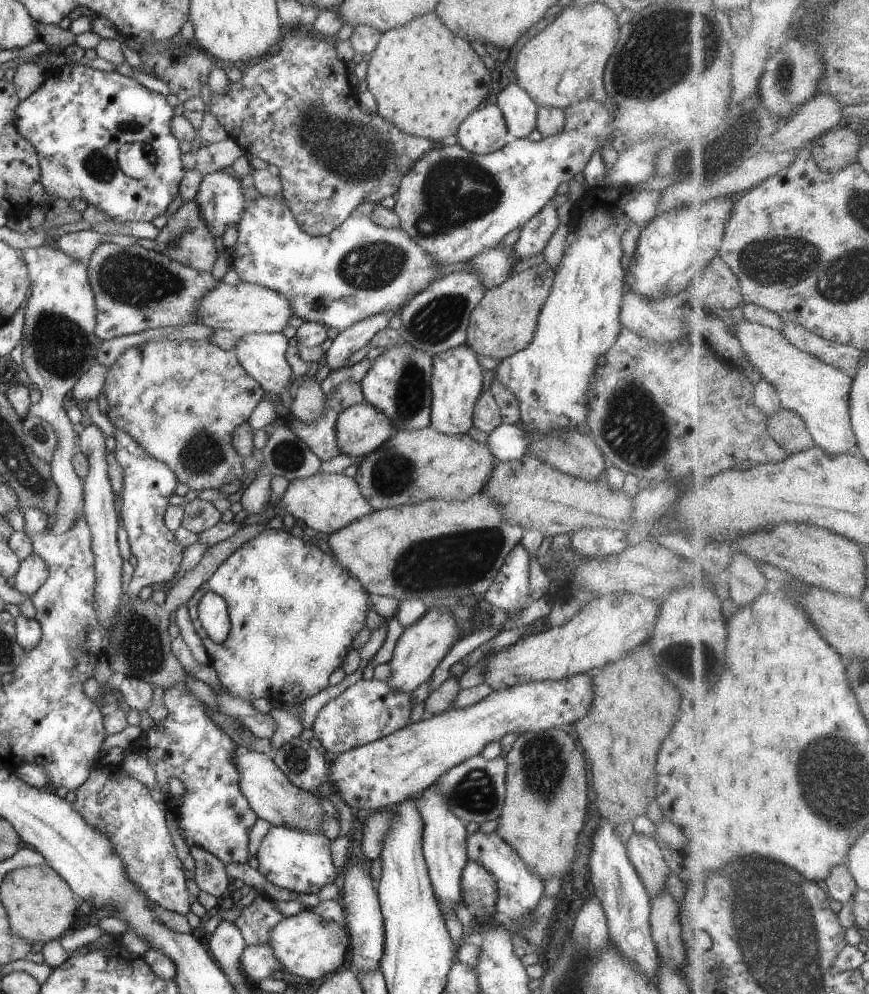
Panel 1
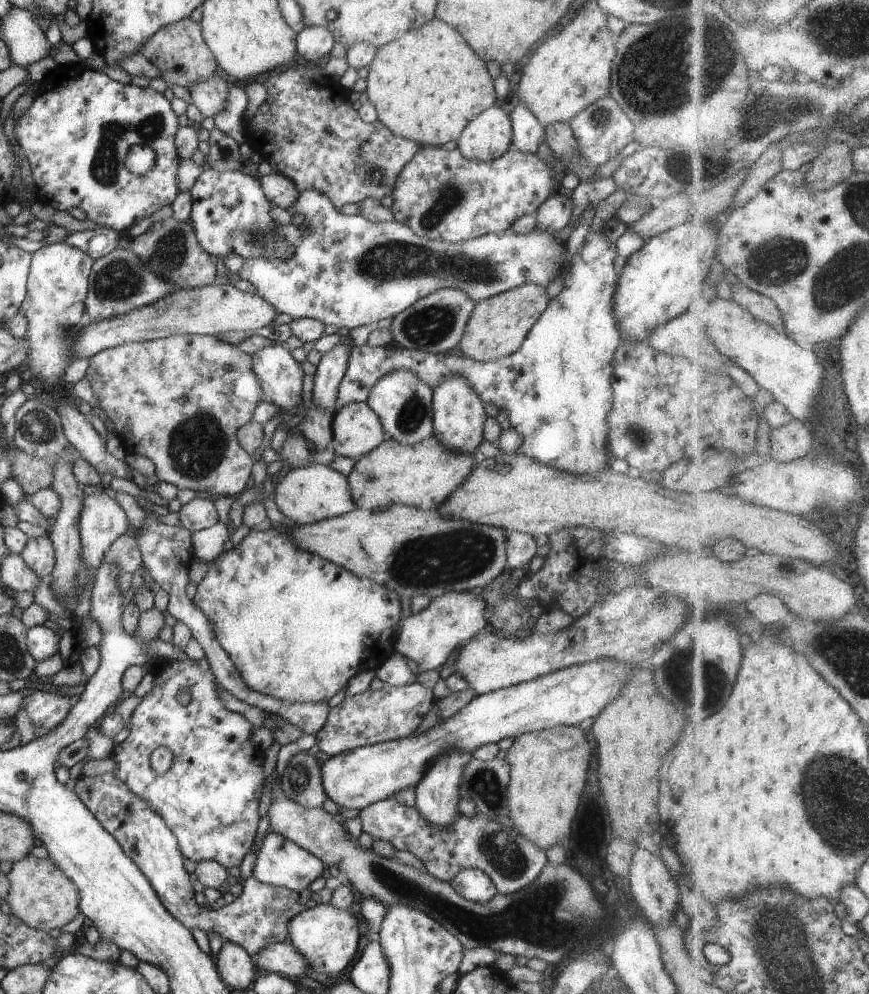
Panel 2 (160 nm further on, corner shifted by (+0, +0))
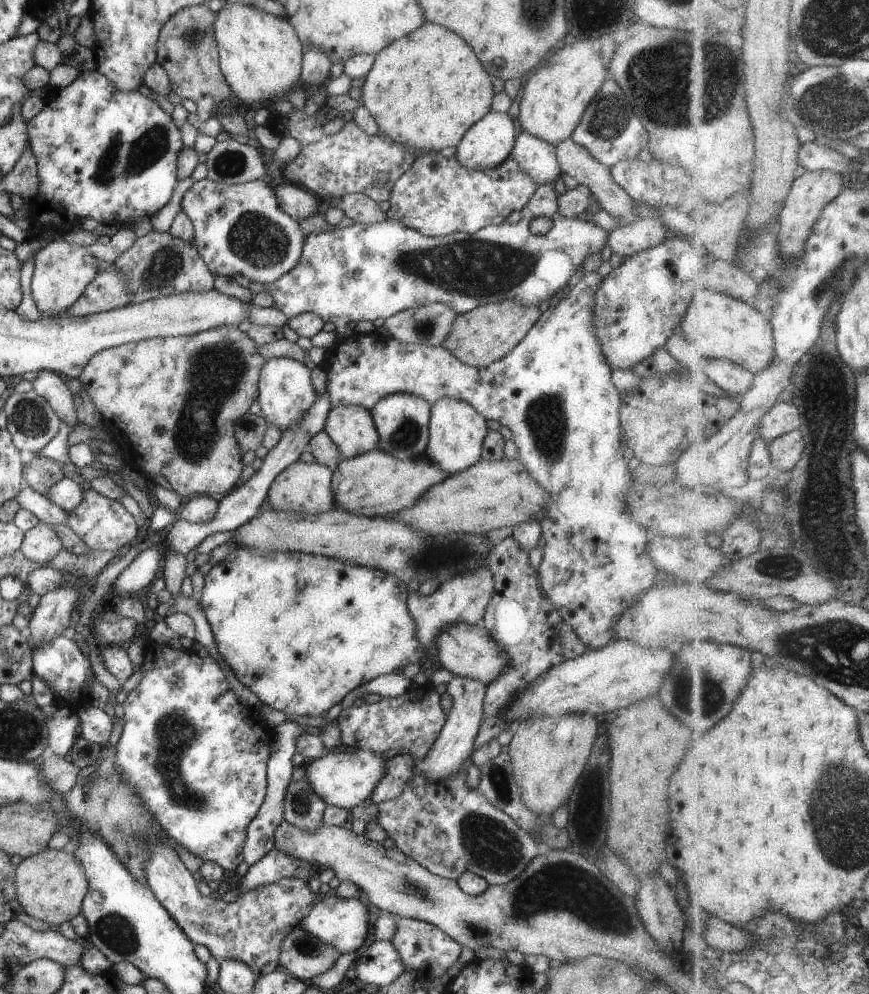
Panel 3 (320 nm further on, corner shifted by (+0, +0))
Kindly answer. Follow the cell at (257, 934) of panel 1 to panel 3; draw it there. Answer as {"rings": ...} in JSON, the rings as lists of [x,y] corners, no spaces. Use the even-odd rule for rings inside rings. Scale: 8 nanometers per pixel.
{"rings":[[[155,839],[145,844],[150,854],[144,867],[145,883],[152,890],[157,902],[168,912],[168,915],[177,923],[177,926],[192,942],[193,946],[204,946],[218,964],[225,959],[244,962],[256,977],[279,968],[278,954],[281,941],[296,924],[300,924],[300,920],[309,912],[309,906],[315,898],[315,894],[311,893],[305,881],[283,877],[268,885],[251,890],[247,888],[239,890],[237,900],[233,900],[232,903],[225,903],[221,899],[212,900],[209,896],[201,896],[197,891],[197,881],[193,880],[192,872],[185,868],[185,865],[173,850],[173,845]]]}

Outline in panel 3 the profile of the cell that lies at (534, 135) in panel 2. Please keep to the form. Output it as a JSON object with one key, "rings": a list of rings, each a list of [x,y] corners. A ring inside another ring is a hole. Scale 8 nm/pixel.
{"rings":[[[523,130],[514,140],[510,157],[537,186],[553,183],[562,174],[555,147]]]}

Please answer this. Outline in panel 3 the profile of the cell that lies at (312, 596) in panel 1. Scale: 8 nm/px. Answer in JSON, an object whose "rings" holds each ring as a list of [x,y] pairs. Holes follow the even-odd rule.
{"rings":[[[236,546],[204,575],[204,585],[198,603],[211,627],[222,660],[228,665],[237,680],[243,686],[247,686],[259,702],[275,708],[275,710],[281,710],[284,712],[286,720],[291,721],[293,716],[321,716],[333,704],[339,703],[343,696],[356,686],[381,675],[397,674],[400,668],[402,669],[412,662],[423,664],[425,649],[422,644],[419,644],[416,637],[415,621],[406,607],[406,595],[406,584],[399,582],[395,576],[388,575],[376,568],[345,564],[336,558],[317,557],[300,552],[269,553],[261,556],[251,553],[248,548]]]}

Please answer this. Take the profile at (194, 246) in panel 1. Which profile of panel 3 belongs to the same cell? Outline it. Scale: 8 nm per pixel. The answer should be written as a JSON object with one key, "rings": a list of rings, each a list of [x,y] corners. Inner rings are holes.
{"rings":[[[149,231],[137,237],[135,242],[115,257],[112,266],[127,280],[126,291],[132,295],[129,303],[140,303],[147,299],[166,297],[173,293],[202,293],[213,289],[215,276],[187,241],[173,238],[167,231]]]}

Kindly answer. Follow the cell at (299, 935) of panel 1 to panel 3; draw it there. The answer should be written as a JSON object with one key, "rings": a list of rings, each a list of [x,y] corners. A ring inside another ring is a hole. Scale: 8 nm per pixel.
{"rings":[[[335,894],[319,900],[300,920],[299,926],[321,942],[331,945],[339,954],[343,954],[356,951],[363,944],[367,936],[367,922],[369,922],[369,914],[359,897],[344,899]]]}

